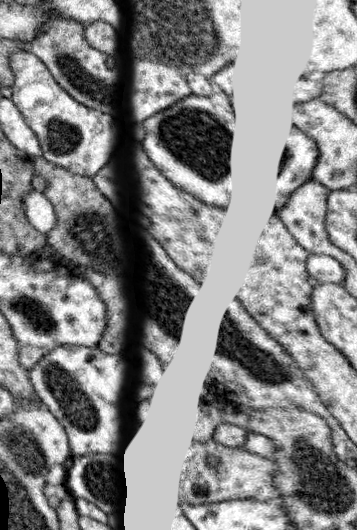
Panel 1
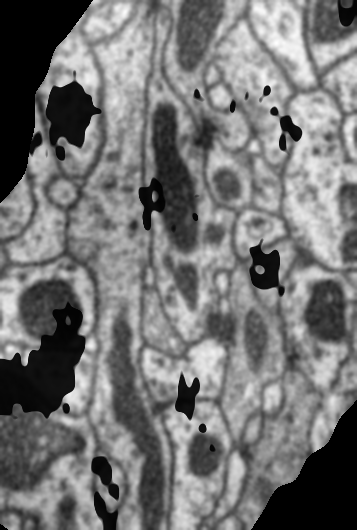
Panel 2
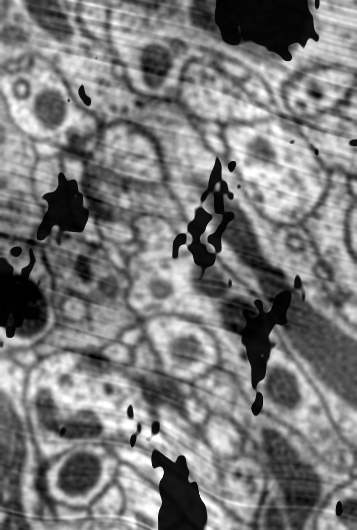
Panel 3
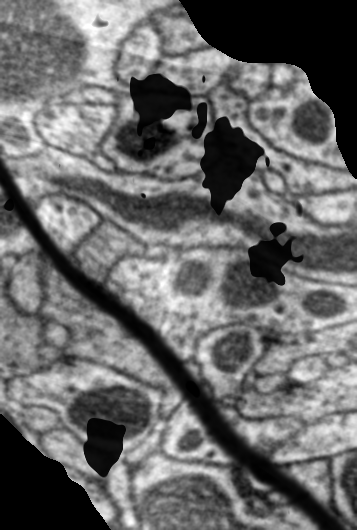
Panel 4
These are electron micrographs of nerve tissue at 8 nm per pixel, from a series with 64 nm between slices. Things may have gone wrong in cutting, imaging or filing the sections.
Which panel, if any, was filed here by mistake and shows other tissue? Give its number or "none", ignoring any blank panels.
none

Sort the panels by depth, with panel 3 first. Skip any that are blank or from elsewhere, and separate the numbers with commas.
3, 4, 2, 1

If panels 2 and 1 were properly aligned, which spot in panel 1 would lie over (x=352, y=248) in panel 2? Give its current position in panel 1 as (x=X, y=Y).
(x=56, y=377)

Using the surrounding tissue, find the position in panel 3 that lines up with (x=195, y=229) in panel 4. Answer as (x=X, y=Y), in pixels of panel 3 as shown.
(x=231, y=249)

